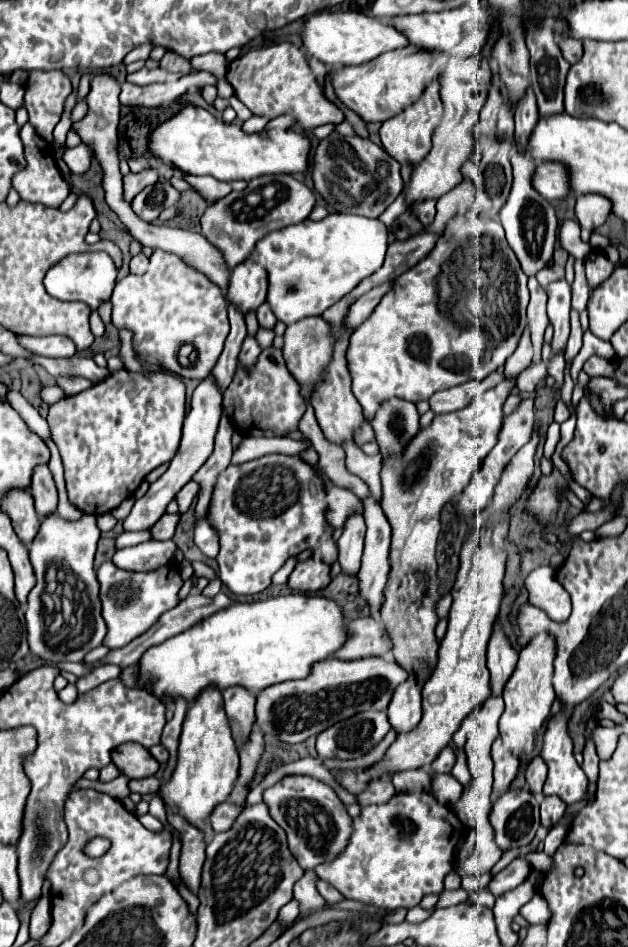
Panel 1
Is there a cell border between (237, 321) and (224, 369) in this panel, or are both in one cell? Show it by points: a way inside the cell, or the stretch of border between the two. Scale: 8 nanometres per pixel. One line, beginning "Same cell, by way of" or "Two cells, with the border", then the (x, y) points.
Same cell, by way of (223, 363)

